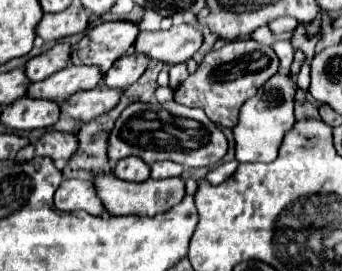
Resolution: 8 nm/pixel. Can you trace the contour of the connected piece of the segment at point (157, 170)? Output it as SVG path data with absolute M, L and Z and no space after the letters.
M154 162L152 164L152 178L160 180L160 178L174 178L174 176L182 176L184 166L176 164L176 162Z

